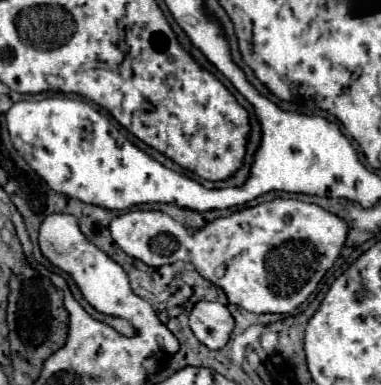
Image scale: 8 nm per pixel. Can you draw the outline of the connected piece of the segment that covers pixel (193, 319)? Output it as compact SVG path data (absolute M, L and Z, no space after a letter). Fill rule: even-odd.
M199 301L189 315L189 327L205 347L221 349L229 341L235 321L223 303Z

